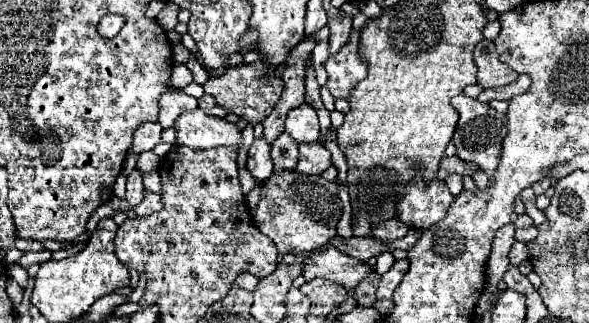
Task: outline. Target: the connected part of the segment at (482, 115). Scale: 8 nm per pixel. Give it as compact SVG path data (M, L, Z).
M456 95L452 99L452 105L460 113L460 119L458 119L458 125L454 131L454 139L452 139L456 145L456 155L464 161L476 163L488 177L492 177L498 167L502 139L506 137L506 115L494 111L488 103L480 103L466 95Z

